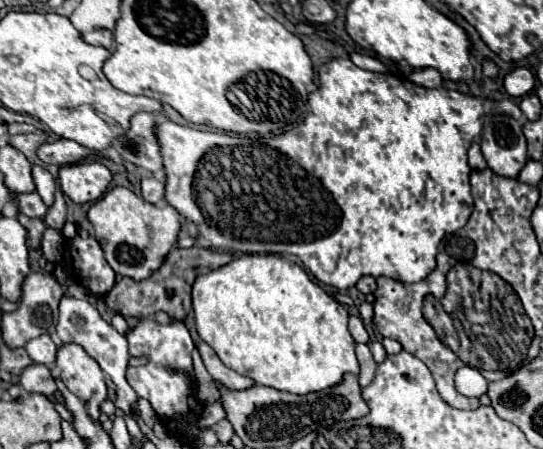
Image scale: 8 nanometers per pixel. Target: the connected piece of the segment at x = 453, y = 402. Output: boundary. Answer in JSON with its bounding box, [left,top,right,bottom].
[373,277,479,409]

